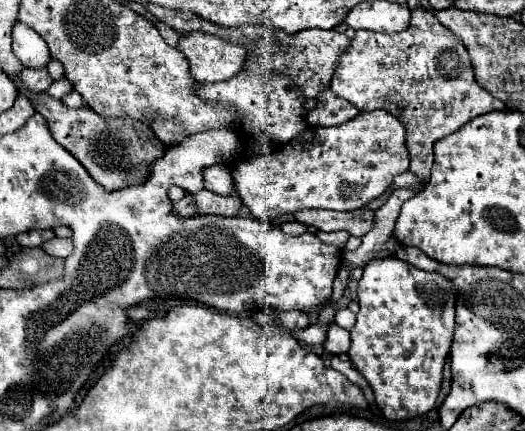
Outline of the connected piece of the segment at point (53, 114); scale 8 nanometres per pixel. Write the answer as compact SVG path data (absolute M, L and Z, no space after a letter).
M17 86L17 90L25 98L33 100L35 112L47 120L55 142L69 150L85 166L91 178L107 192L143 184L151 174L151 164L165 154L165 146L155 138L153 130L135 118L101 118L89 106L69 108L45 92L37 94L23 90L21 86Z

